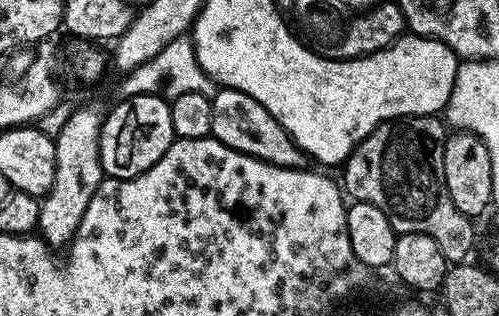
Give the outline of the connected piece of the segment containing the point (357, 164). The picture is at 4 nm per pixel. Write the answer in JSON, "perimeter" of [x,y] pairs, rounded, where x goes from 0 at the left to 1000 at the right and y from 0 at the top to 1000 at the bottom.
{"perimeter":[[[878,364],[802,367],[796,380],[774,380],[703,478],[683,532],[683,582],[705,636],[729,633],[756,652],[756,665],[780,690],[794,737],[860,741],[860,753],[884,778],[884,804],[892,804],[892,816],[914,839],[930,832],[942,813],[936,807],[950,791],[952,722],[944,712],[950,709],[946,687],[924,677],[924,665],[908,652],[908,627],[900,627],[900,589],[892,589],[892,449],[898,427],[898,396]]]}

